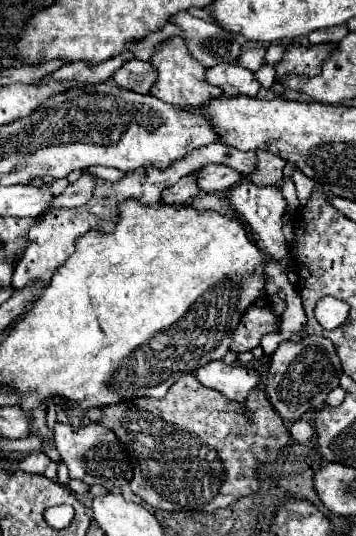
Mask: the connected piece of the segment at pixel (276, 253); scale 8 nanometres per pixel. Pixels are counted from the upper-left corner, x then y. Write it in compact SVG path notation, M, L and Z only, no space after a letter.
M236 184L228 196L232 208L244 218L244 222L256 232L262 242L262 250L272 260L282 260L288 256L288 244L282 234L282 214L286 212L286 200L278 186L256 186L256 184Z

